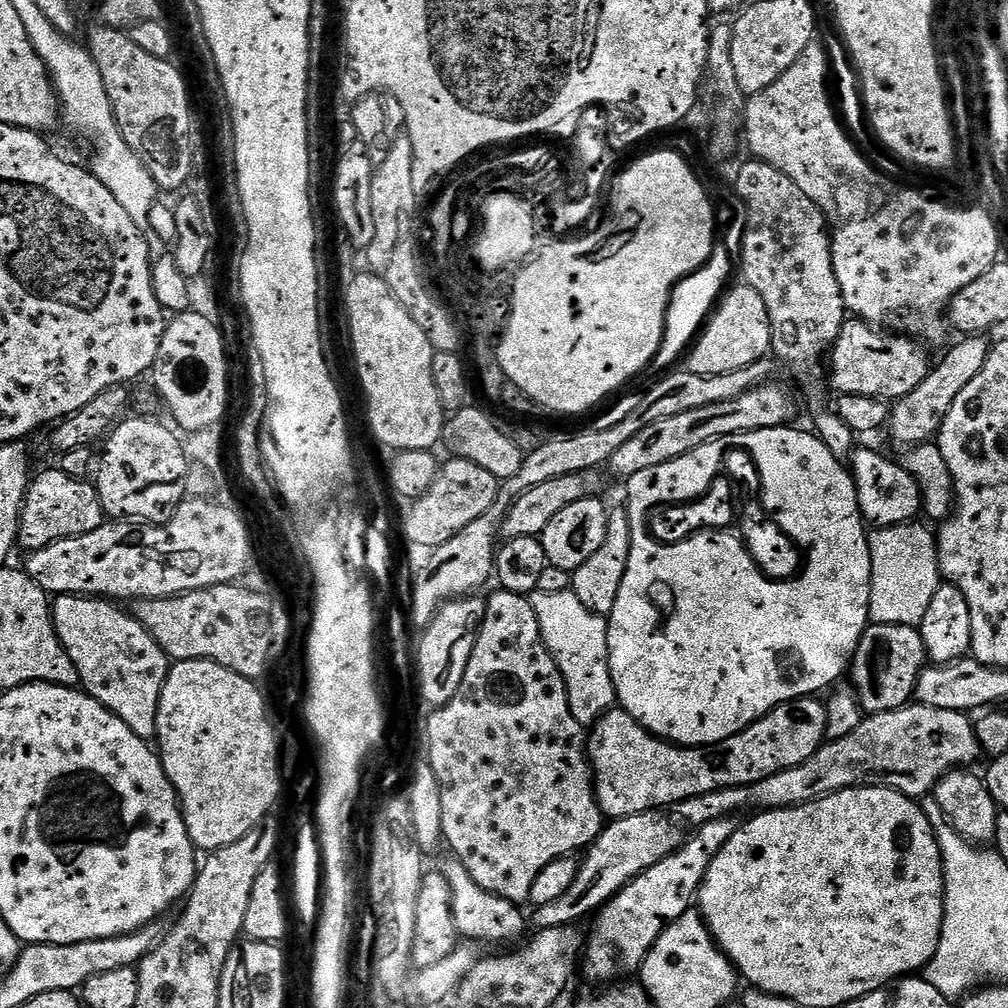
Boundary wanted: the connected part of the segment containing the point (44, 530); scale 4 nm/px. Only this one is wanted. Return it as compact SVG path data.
M52 466L49 472L33 479L24 496L24 505L20 510L19 547L28 552L40 547L50 546L59 539L74 538L98 530L106 523L100 499L96 493L95 483L88 480L70 478L70 474L61 472L59 467Z

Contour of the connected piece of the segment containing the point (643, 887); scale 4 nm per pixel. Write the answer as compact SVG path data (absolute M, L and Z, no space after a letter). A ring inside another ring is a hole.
M735 815L706 822L706 826L696 829L688 843L674 854L662 858L662 862L650 866L650 870L634 877L617 896L599 909L591 921L588 945L584 948L585 978L616 982L621 978L635 977L654 942L658 942L668 925L693 907L710 862L720 853L722 846L730 842L740 826L741 821Z

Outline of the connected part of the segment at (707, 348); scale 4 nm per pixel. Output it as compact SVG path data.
M745 282L738 284L737 288L729 290L728 297L721 304L719 301L706 327L691 345L687 353L687 371L694 374L726 374L730 370L742 370L742 366L750 366L771 353L771 322L762 294Z

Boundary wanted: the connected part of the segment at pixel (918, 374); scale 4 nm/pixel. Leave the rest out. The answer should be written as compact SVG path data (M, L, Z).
M848 318L830 349L831 387L833 384L840 396L862 394L885 402L901 400L929 374L930 360L928 364L923 346L907 334L889 334L859 318Z

